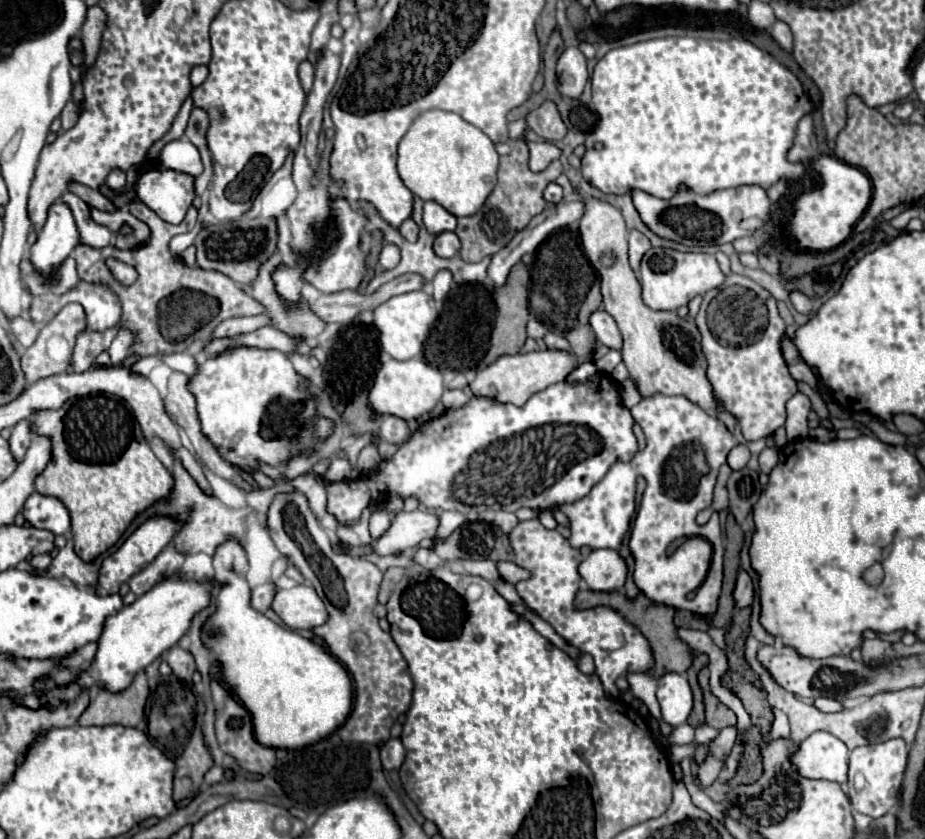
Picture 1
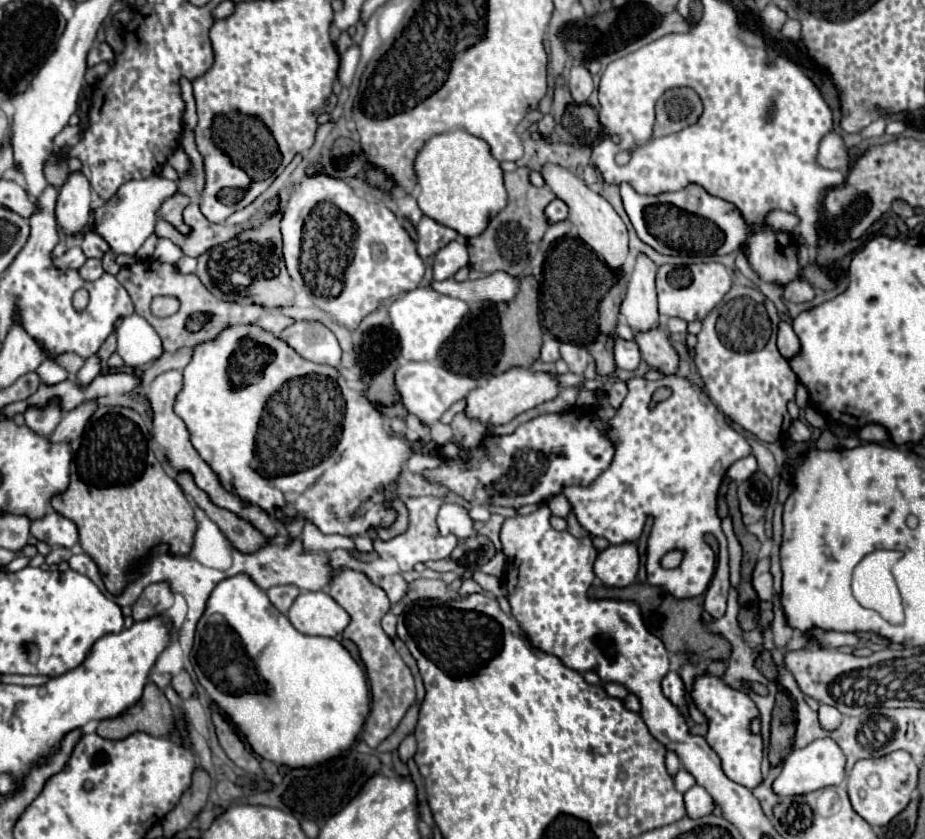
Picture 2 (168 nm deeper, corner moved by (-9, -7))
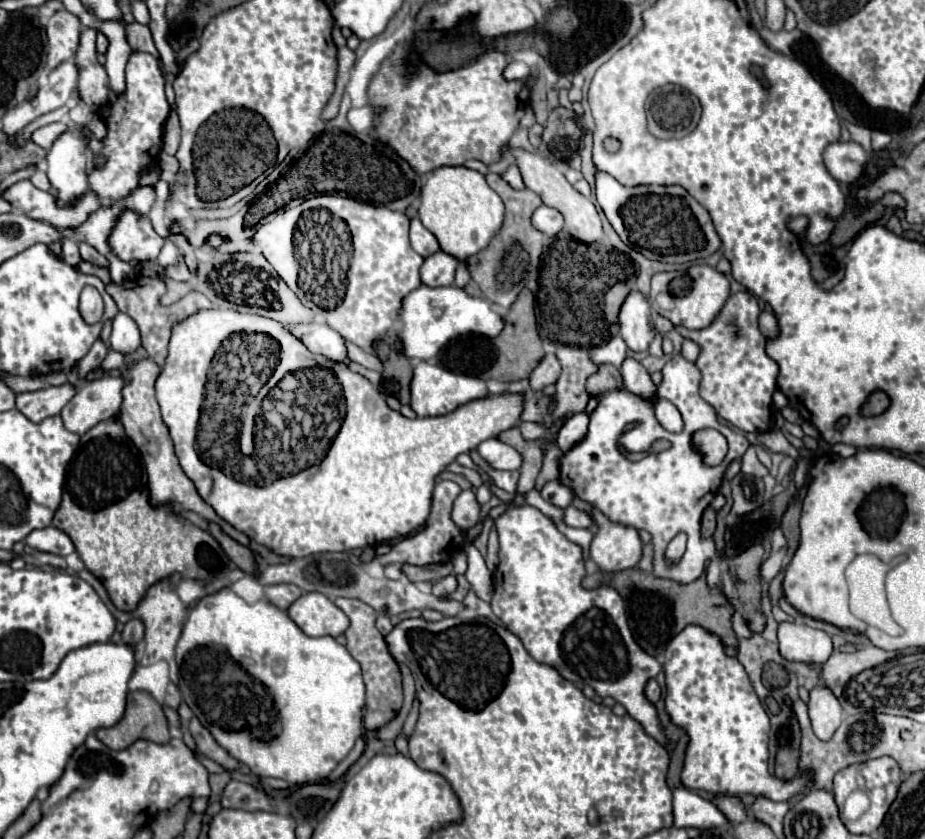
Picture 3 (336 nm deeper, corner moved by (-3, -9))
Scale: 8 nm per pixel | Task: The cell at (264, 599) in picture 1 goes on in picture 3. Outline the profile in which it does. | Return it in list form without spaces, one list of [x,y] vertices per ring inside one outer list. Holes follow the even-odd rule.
[[[267,585],[265,595],[279,609],[289,609],[289,605],[297,601],[297,597],[301,597],[303,591],[297,585]]]

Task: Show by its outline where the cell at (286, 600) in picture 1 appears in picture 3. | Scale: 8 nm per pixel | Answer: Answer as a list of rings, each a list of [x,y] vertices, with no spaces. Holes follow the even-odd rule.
[[[303,593],[287,613],[311,637],[337,637],[349,627],[349,617],[323,593]]]

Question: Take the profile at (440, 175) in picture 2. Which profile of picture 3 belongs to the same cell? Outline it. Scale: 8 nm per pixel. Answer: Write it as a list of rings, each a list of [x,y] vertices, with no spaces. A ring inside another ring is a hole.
[[[441,167],[425,181],[419,207],[421,223],[435,235],[441,251],[457,257],[457,261],[467,261],[471,255],[479,253],[497,235],[503,225],[503,201],[487,185],[485,177],[477,171],[465,167]]]

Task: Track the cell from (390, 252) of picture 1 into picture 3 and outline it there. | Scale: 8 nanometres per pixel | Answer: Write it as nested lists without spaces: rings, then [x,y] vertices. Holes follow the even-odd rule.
[[[417,217],[411,219],[411,247],[421,257],[429,257],[429,255],[439,251],[439,243],[437,243],[435,235],[431,231],[427,231]]]

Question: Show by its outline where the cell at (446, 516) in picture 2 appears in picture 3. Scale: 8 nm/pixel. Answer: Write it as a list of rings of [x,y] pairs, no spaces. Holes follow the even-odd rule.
[[[467,489],[467,491],[463,491],[463,493],[455,499],[451,517],[453,517],[453,521],[455,521],[461,529],[469,531],[469,529],[479,521],[479,511],[481,511],[481,505],[477,503],[475,491],[473,491],[473,489]]]

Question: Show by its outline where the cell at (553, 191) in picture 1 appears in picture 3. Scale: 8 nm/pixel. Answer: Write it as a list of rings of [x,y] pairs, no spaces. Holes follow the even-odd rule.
[[[547,205],[537,207],[535,213],[533,213],[533,217],[531,217],[531,221],[533,221],[535,229],[539,229],[541,233],[545,233],[549,237],[555,237],[561,231],[561,227],[563,227],[561,213],[557,209],[547,207]]]

